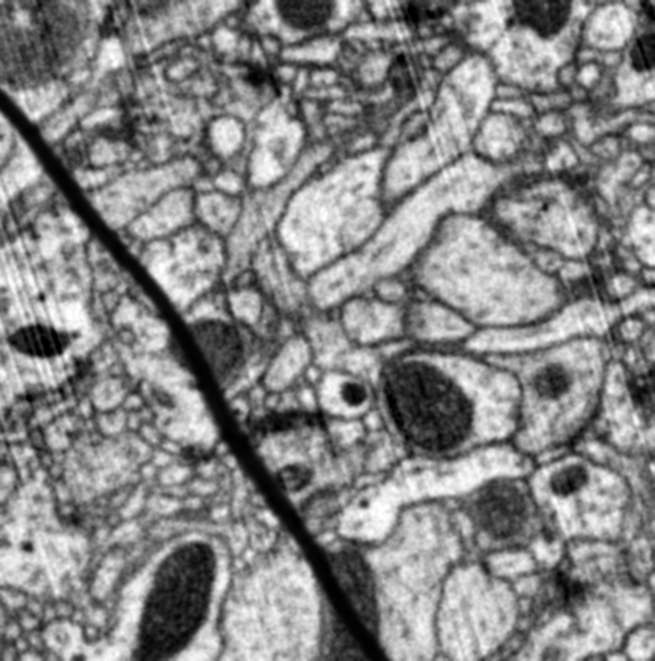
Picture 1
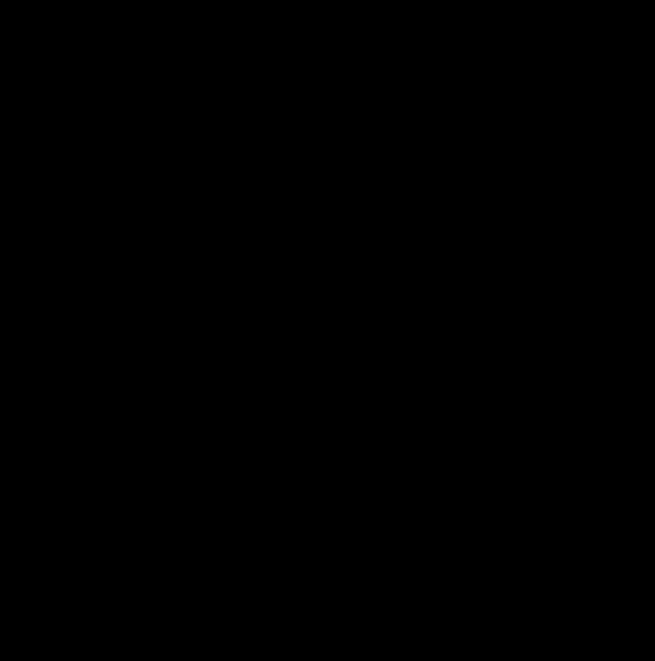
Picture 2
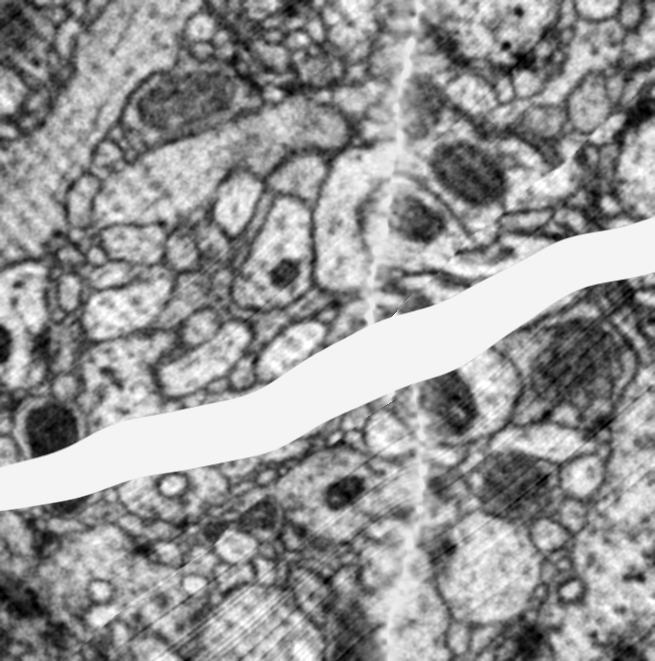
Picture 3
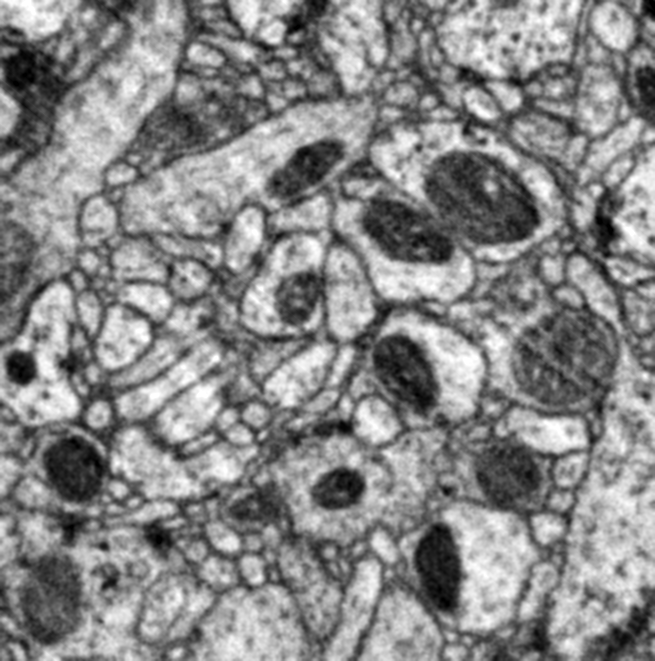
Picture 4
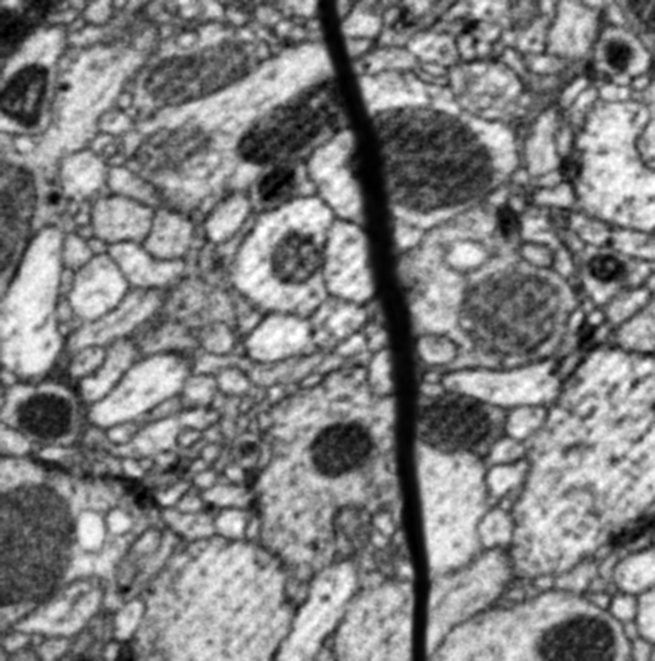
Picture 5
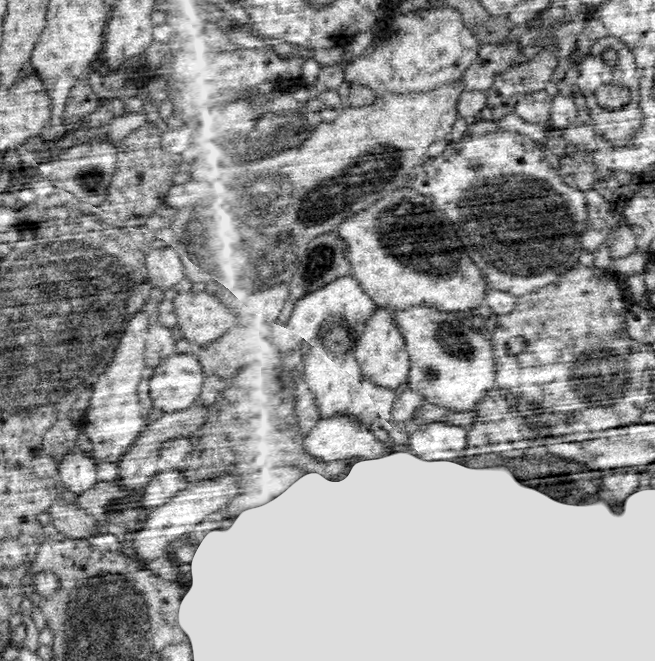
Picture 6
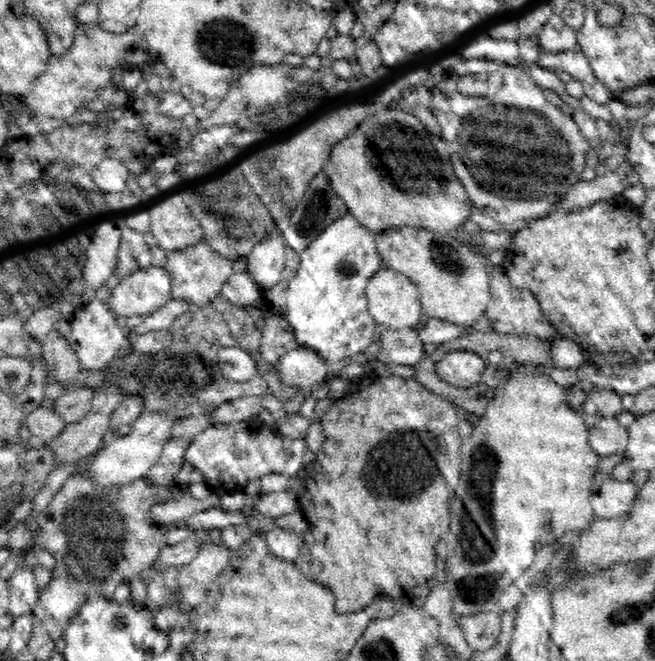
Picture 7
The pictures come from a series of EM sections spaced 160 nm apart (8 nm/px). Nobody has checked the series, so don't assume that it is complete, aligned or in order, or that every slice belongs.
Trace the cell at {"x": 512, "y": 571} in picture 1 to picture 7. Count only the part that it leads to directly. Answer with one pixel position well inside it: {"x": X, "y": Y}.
{"x": 652, "y": 439}

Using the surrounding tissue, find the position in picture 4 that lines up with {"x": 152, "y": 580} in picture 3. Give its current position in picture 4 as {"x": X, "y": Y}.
{"x": 170, "y": 570}

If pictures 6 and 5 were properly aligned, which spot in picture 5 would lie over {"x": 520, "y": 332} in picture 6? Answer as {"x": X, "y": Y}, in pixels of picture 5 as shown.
{"x": 418, "y": 269}

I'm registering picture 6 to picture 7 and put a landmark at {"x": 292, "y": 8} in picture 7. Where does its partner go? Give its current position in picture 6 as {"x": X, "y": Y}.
{"x": 284, "y": 44}

